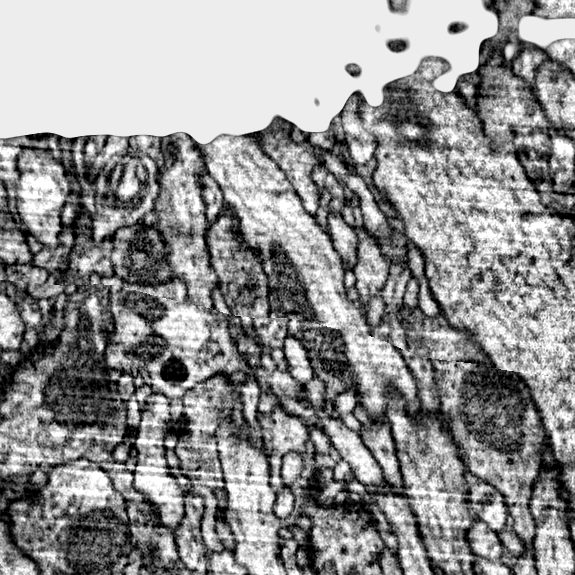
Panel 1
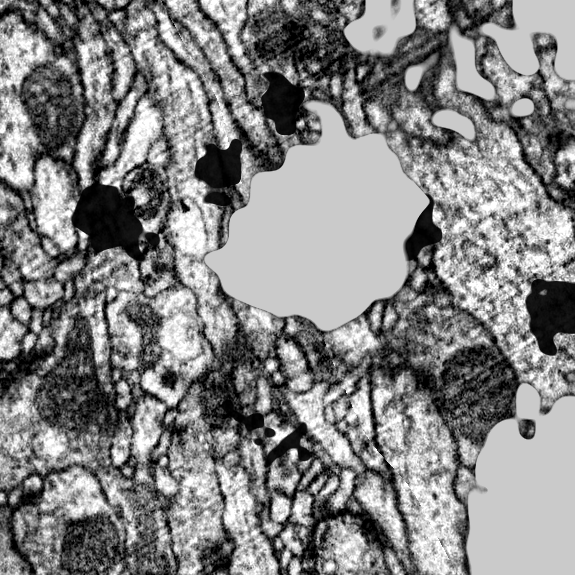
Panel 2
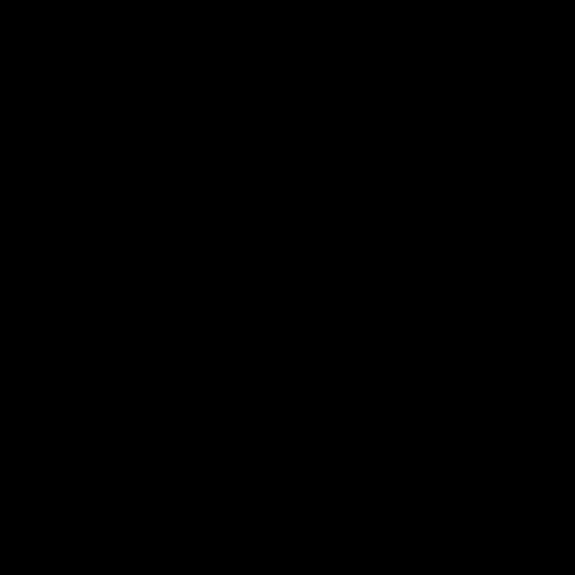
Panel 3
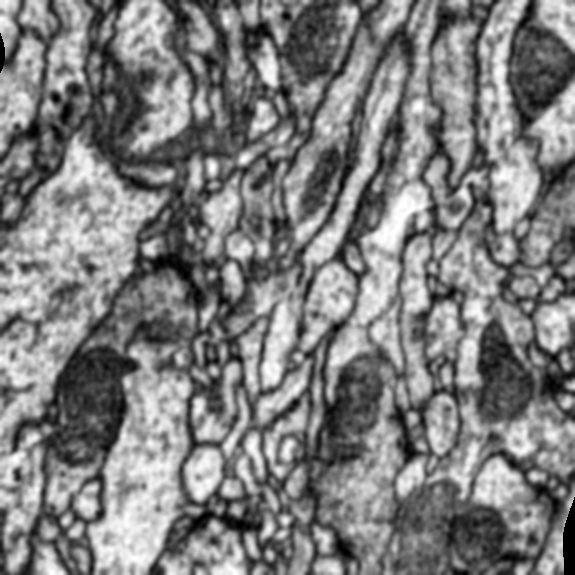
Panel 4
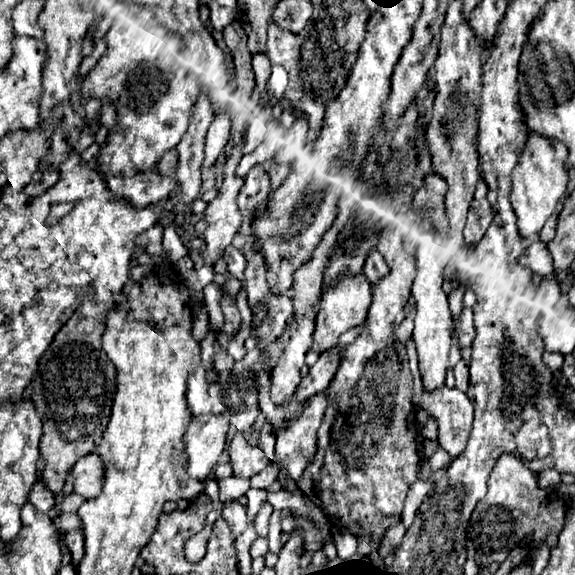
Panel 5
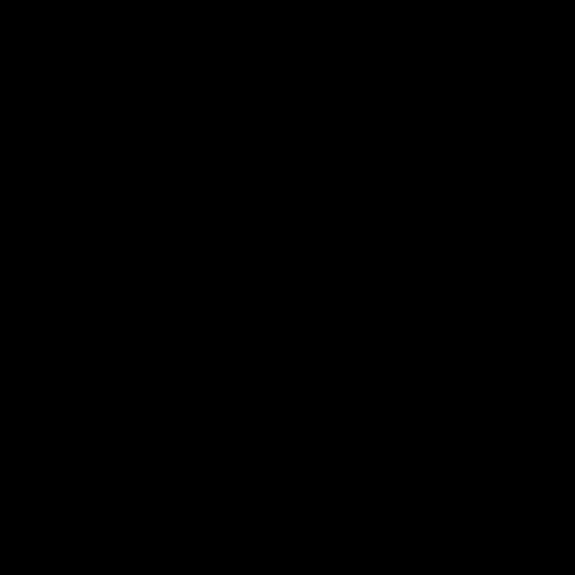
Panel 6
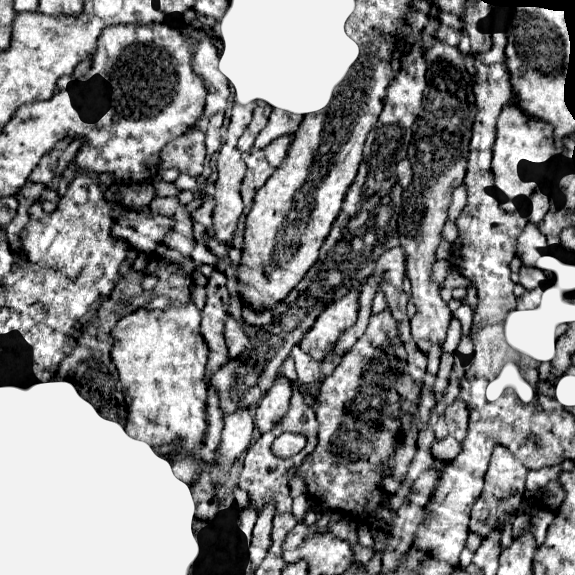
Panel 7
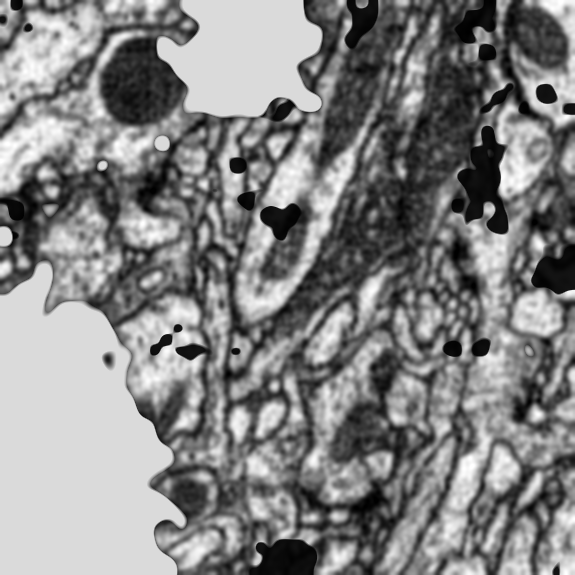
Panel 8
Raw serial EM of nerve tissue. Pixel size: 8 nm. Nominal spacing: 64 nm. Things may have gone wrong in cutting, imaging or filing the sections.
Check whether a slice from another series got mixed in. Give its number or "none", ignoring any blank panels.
none

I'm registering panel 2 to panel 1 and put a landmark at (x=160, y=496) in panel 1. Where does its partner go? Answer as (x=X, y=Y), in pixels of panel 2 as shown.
(x=156, y=505)

